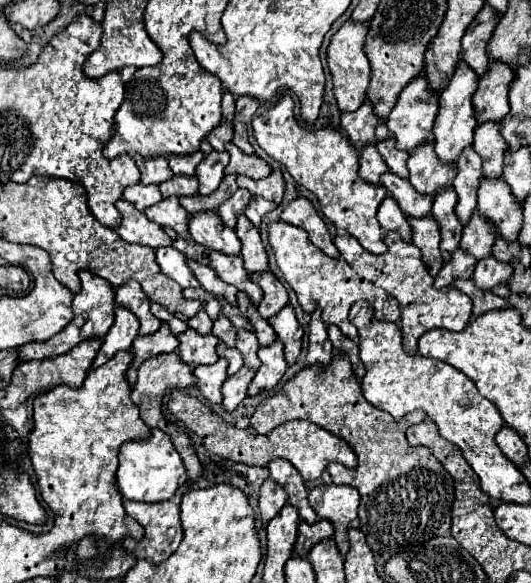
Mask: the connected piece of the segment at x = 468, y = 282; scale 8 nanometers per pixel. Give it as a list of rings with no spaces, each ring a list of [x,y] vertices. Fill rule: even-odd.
[[[458,279],[456,283],[452,283],[458,291],[466,293],[472,303],[474,303],[474,317],[480,317],[486,311],[494,311],[494,309],[506,309],[508,301],[500,299],[498,295],[494,295],[492,291],[480,291],[472,279]]]

